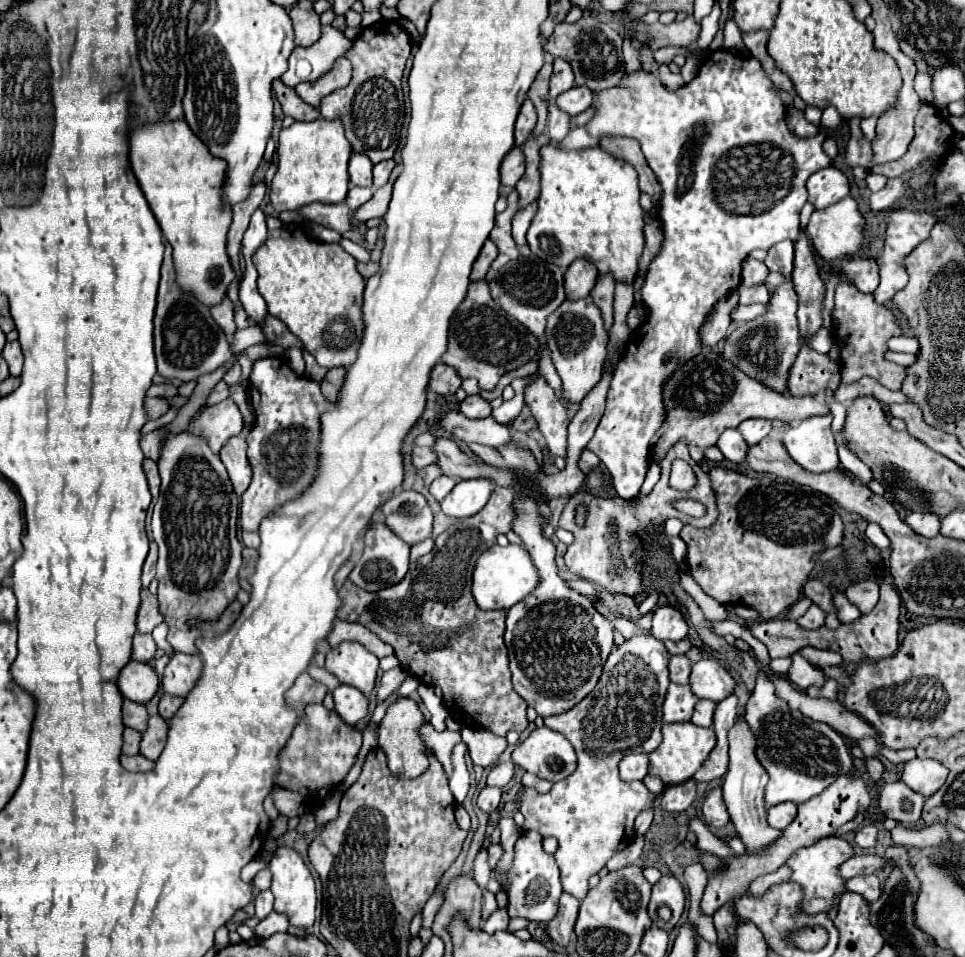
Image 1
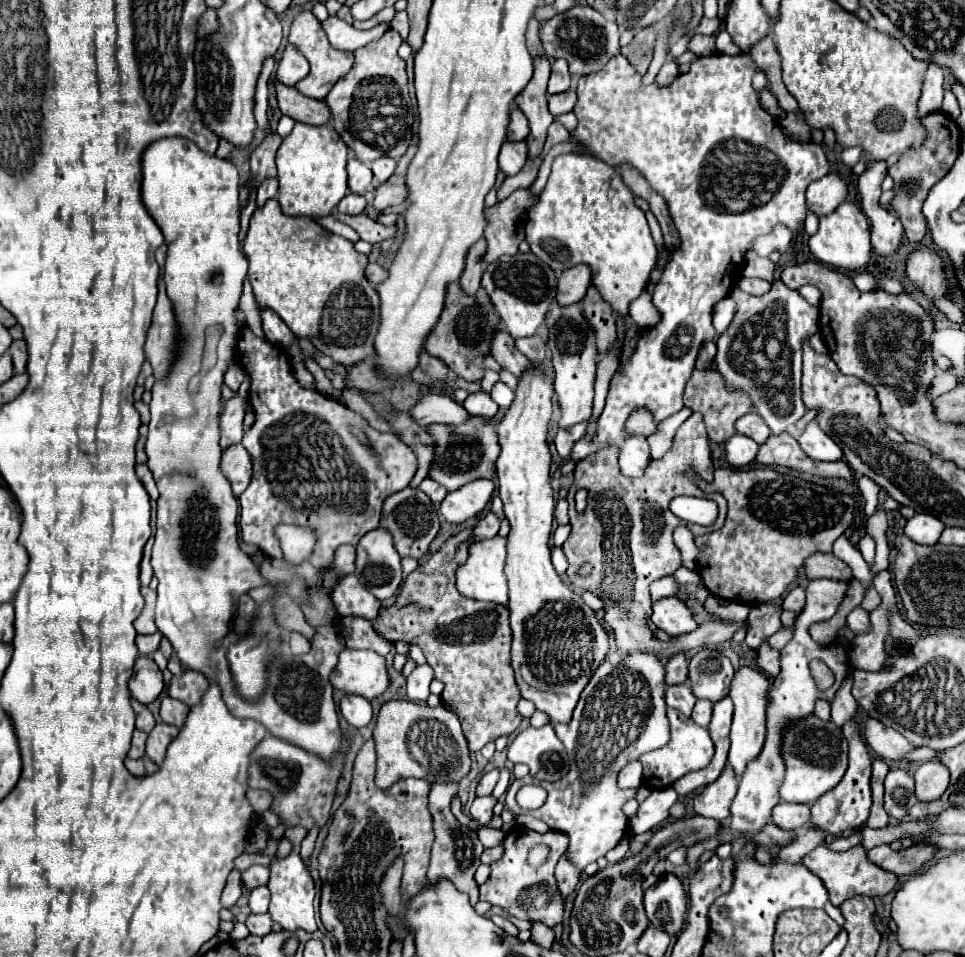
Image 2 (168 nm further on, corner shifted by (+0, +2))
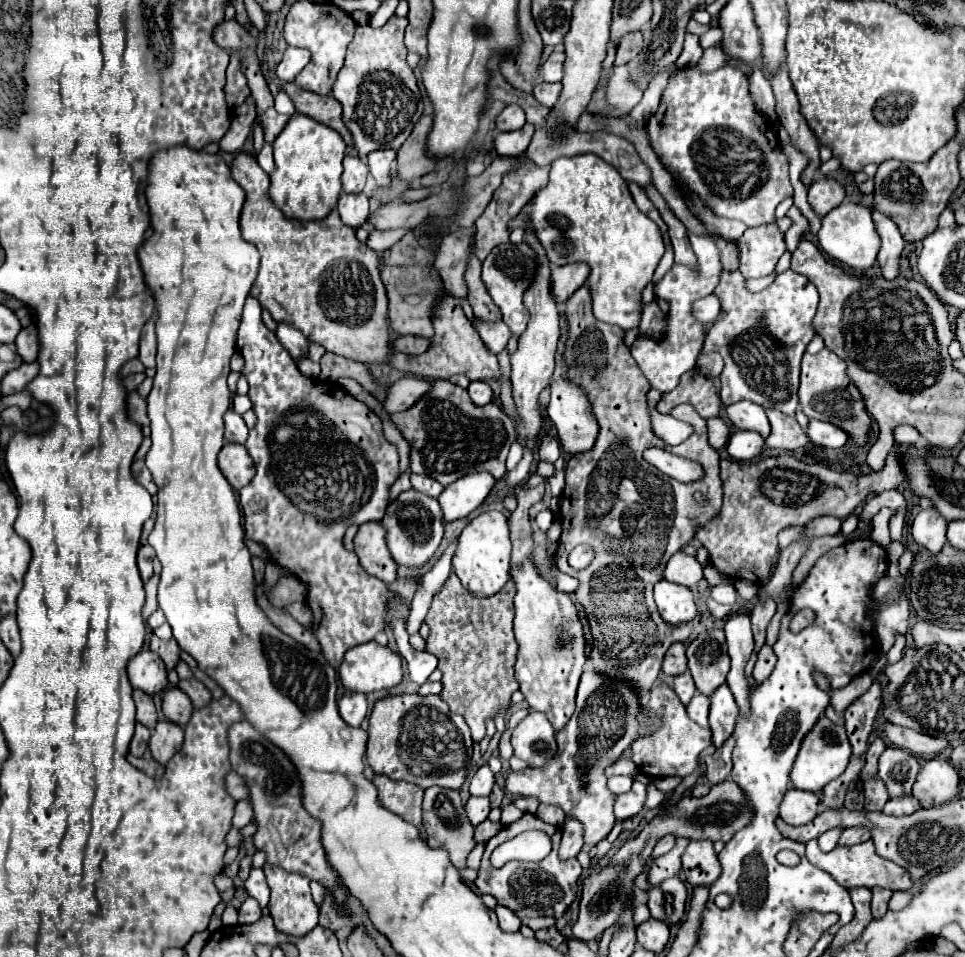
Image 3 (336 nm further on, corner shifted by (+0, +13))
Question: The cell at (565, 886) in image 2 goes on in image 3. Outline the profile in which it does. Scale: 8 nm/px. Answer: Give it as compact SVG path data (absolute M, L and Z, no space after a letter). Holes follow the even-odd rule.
M568 818L562 826L562 842L560 842L560 850L558 856L562 860L570 860L576 858L576 854L580 852L584 840L582 840L582 824L578 820Z

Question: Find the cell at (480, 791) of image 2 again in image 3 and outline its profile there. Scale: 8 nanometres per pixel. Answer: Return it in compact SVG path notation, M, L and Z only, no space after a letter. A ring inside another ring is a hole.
M486 764L486 766L478 768L478 772L474 774L474 778L470 782L470 794L472 796L488 796L492 792L492 786L494 786L494 772Z

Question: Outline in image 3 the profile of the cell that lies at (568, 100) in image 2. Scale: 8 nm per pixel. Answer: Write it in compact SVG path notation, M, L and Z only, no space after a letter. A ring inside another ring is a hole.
M538 82L534 86L534 98L544 104L544 106L554 106L558 102L558 94L562 92L562 84L548 84L548 82Z

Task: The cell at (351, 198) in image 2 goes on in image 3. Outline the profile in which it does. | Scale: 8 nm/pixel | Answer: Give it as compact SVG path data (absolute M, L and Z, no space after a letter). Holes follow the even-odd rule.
M342 192L336 208L344 224L348 224L350 228L360 228L368 216L368 196L364 192L358 194Z

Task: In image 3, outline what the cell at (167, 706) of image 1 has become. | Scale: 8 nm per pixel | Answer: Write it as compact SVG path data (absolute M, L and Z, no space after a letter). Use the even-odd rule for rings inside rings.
M168 688L164 692L164 700L162 700L162 712L164 716L178 724L178 726L186 726L188 720L190 720L190 714L192 714L192 702L186 694L182 694L178 688Z

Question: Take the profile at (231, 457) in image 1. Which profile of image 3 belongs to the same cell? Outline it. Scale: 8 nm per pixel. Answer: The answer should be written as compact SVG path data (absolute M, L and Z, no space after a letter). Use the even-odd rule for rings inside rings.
M226 442L218 454L218 468L236 490L254 478L254 462L244 444Z

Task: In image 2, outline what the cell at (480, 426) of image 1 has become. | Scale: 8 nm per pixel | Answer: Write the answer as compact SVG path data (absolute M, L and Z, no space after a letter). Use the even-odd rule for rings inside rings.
M428 393L410 409L410 417L422 427L432 423L458 425L468 419L468 413L460 403L452 401L452 397L444 393Z

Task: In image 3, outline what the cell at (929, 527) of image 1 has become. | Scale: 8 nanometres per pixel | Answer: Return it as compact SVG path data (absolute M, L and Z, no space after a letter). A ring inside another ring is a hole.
M934 508L920 510L912 522L910 534L920 546L936 554L946 544L946 520L938 516L938 510Z

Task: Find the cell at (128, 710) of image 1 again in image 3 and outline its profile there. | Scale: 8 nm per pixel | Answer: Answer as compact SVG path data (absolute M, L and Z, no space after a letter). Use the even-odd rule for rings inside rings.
M134 690L134 702L136 702L136 720L142 722L148 730L154 730L156 726L156 706L152 698L146 692Z

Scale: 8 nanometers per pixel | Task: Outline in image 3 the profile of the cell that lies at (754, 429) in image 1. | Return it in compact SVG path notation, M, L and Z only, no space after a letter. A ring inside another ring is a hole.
M736 402L736 404L728 406L726 412L728 412L730 422L736 428L754 430L764 438L770 434L770 422L768 422L768 416L762 406L758 406L754 402Z

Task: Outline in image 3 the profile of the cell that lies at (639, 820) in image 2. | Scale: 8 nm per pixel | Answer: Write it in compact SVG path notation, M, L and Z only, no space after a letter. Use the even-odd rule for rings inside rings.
M634 782L630 792L620 794L616 798L616 802L614 802L614 816L618 820L628 820L628 818L640 814L646 808L644 802L646 802L646 784Z

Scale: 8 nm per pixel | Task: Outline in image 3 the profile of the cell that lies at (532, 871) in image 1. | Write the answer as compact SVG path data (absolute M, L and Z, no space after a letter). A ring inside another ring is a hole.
M524 814L520 820L504 826L494 838L490 838L486 842L486 850L482 856L482 864L478 870L478 878L476 878L476 888L484 894L492 894L498 904L510 908L512 912L516 912L520 918L522 916L554 916L560 918L566 908L572 904L572 900L576 898L576 886L578 886L578 878L582 874L582 866L578 860L566 860L562 862L558 858L558 844L560 844L560 830L542 822L538 816L534 814ZM526 830L544 830L550 838L552 838L552 852L550 856L546 856L542 862L508 862L502 868L494 868L490 864L490 854L492 850L506 842L508 838L514 838Z

